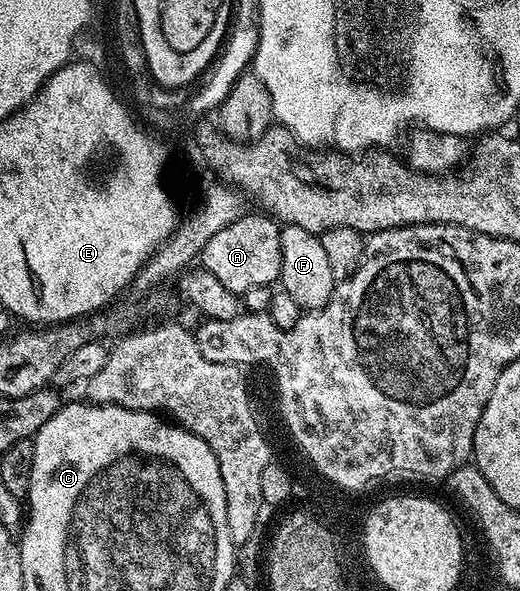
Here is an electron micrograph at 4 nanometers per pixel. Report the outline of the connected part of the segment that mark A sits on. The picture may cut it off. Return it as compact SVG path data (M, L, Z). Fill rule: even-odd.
M246 213L239 220L233 221L227 228L219 233L207 245L201 254L201 266L225 289L242 293L253 289L257 285L271 287L279 278L281 269L281 243L279 233L280 224L266 214Z

